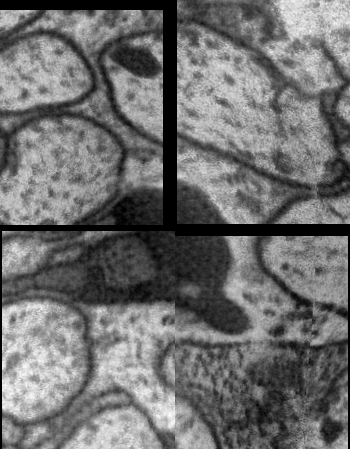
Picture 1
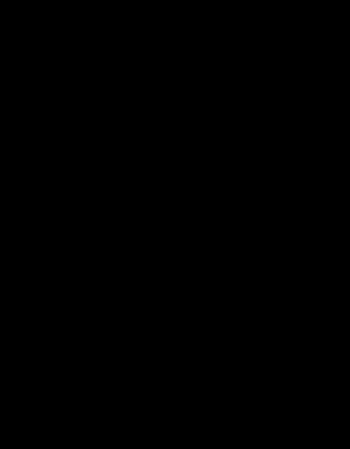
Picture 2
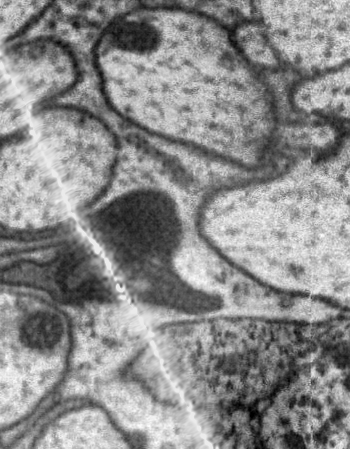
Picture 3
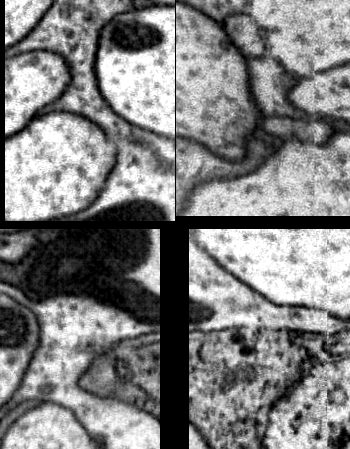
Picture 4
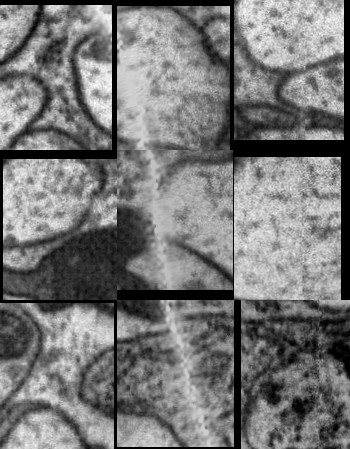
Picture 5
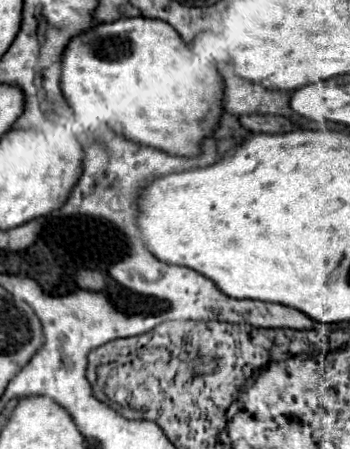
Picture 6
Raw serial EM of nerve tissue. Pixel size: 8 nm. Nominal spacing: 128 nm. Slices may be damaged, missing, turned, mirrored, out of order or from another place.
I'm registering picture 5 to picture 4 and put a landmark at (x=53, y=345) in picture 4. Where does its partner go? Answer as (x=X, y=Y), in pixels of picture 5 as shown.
(x=66, y=351)

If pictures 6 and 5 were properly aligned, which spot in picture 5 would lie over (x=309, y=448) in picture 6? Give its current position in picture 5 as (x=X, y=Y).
(x=305, y=438)

